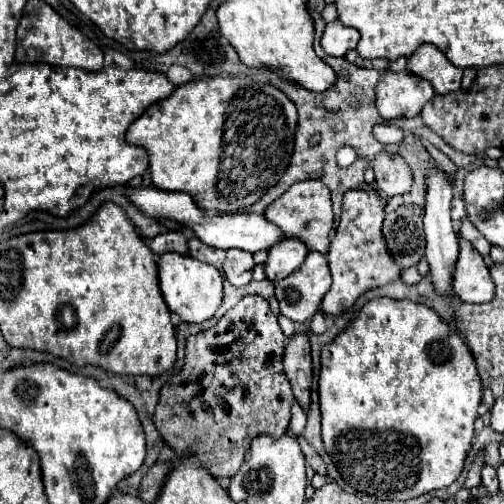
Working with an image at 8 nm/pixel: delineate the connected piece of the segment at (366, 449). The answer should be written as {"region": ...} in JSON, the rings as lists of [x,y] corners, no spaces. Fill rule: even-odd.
{"region":[[[379,298],[371,300],[361,312],[359,318],[353,320],[345,332],[341,332],[331,344],[323,346],[321,350],[321,374],[319,374],[319,402],[321,402],[321,424],[323,424],[323,442],[327,448],[327,454],[335,462],[337,470],[341,472],[343,480],[355,488],[357,492],[375,496],[379,500],[409,500],[415,496],[421,496],[431,490],[447,488],[451,486],[463,466],[465,458],[471,450],[471,440],[475,436],[475,420],[477,420],[477,408],[481,404],[481,376],[475,364],[475,358],[465,344],[465,340],[453,330],[447,322],[439,318],[439,314],[433,308],[427,308],[425,304],[415,304],[415,302],[397,302],[391,298]]]}

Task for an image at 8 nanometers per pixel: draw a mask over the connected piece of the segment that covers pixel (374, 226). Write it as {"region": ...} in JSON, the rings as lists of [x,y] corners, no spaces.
{"region":[[[349,190],[345,194],[341,222],[327,252],[333,284],[321,302],[321,312],[325,316],[341,316],[367,290],[399,280],[401,268],[385,248],[385,240],[381,236],[381,224],[383,224],[383,202],[379,200],[377,192]]]}

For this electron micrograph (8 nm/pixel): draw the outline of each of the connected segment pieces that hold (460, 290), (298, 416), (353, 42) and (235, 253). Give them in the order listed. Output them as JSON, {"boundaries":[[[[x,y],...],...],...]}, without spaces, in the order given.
{"boundaries":[[[[459,236],[459,256],[453,268],[453,292],[461,302],[481,304],[495,296],[495,286],[483,256],[469,240]]],[[[293,404],[293,418],[291,418],[291,430],[293,434],[301,434],[307,424],[307,414],[299,410],[299,404]]],[[[339,20],[325,26],[325,32],[321,36],[321,46],[329,56],[345,56],[347,50],[355,50],[359,42],[359,32],[355,28],[343,26]]],[[[229,250],[223,272],[225,272],[225,278],[233,286],[245,286],[251,282],[253,266],[255,266],[253,254],[249,254],[245,250]]]]}

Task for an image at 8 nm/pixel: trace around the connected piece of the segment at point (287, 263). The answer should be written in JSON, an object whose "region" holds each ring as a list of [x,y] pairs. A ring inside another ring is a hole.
{"region":[[[297,238],[279,242],[269,250],[269,256],[265,262],[265,278],[273,284],[279,282],[281,278],[287,278],[293,270],[301,266],[307,252],[309,252],[307,246],[303,246],[301,240]]]}

